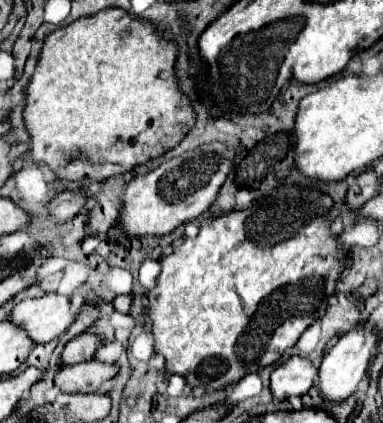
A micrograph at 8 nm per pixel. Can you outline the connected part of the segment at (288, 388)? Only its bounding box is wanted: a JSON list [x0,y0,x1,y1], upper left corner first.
[270,356,318,400]

